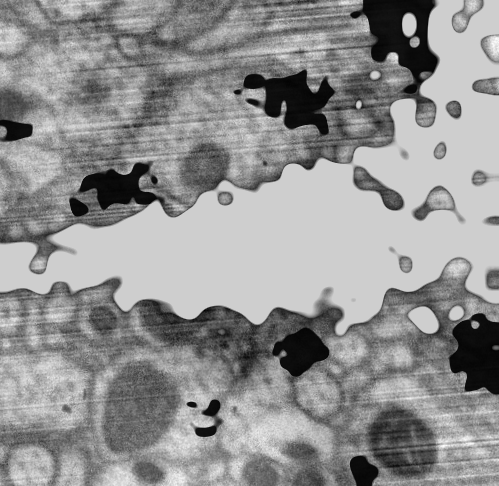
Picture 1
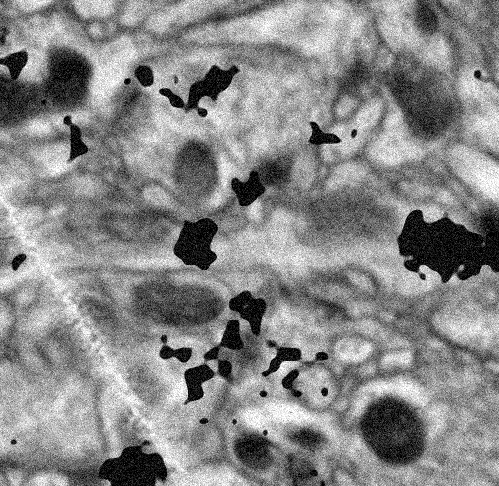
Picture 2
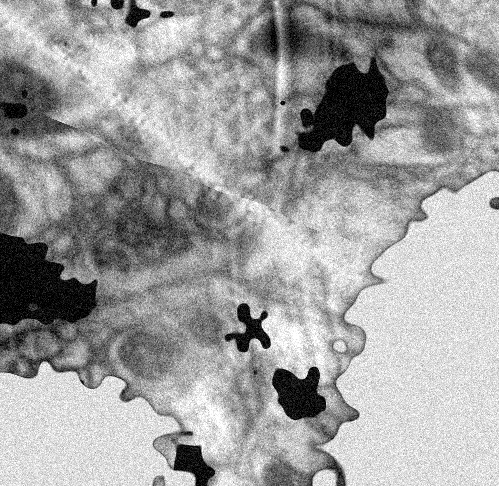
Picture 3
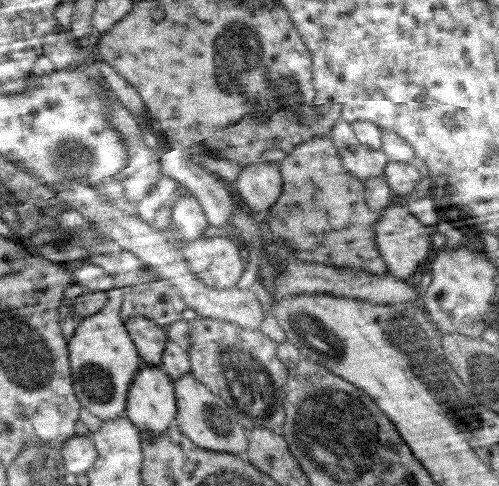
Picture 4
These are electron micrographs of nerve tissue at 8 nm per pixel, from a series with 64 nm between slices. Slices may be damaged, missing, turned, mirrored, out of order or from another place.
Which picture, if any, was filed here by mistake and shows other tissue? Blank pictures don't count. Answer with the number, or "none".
4

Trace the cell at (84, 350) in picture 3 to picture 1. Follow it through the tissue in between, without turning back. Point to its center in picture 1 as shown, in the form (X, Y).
(62, 309)

